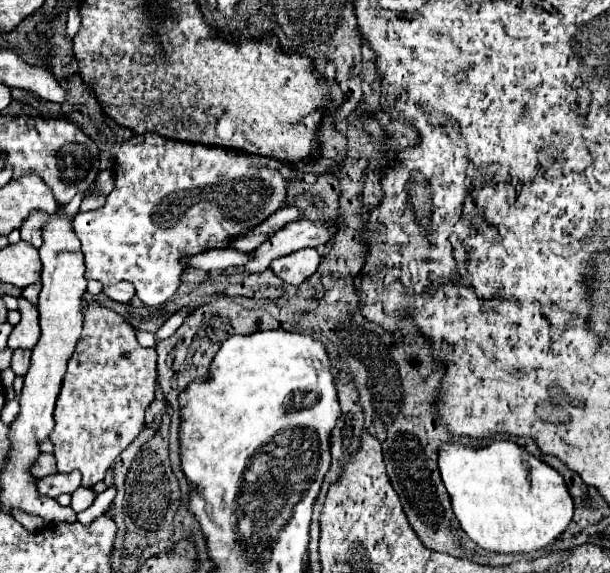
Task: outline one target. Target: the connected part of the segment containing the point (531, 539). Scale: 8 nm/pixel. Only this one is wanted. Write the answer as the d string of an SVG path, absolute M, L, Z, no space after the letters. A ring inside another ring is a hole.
M495 441L483 449L443 445L439 471L461 529L489 553L543 551L563 535L573 519L575 503L565 479L513 441Z

